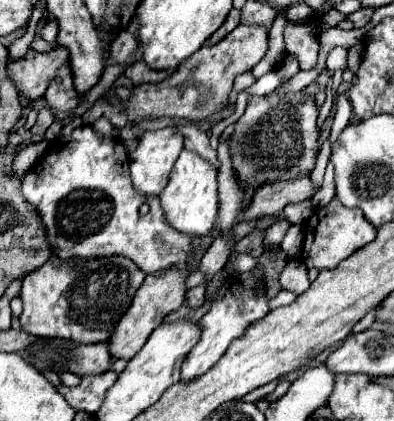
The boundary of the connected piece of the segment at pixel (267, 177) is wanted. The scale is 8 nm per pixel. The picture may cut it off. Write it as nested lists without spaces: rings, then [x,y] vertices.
[[[300,93],[252,97],[246,113],[236,121],[236,131],[230,137],[230,151],[236,177],[242,185],[260,187],[276,179],[294,179],[310,173],[316,161],[318,147],[318,111],[314,99],[300,103]]]

